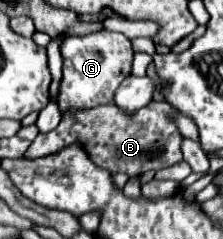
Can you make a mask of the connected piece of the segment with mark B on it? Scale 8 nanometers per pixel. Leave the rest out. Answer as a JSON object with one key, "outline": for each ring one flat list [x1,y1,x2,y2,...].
{"outline":[[150,101,146,107,134,111,134,115,126,115,126,111,122,111,118,105,100,105,90,111,70,111,66,115,62,115,62,121,56,129,48,131,48,133,40,133,32,141,32,145,24,157,38,159,44,155,52,155,58,149,64,149,72,143,82,143,82,147,86,147,86,153,90,155,90,159,94,159,94,163,98,163,98,167,110,171,112,175,126,173,128,177,136,177,146,171,158,171,164,167,172,167,182,161,180,145,184,139,172,119,172,113,178,113,178,111,174,111,174,107,170,107,170,103,166,103,166,101]]}

